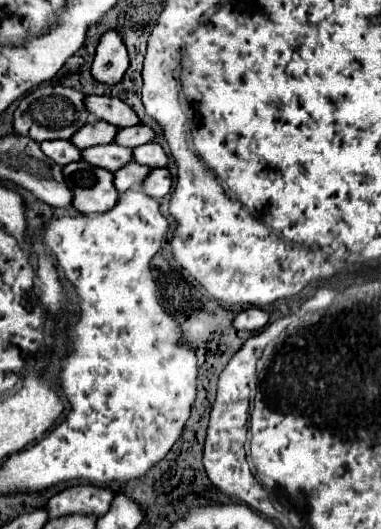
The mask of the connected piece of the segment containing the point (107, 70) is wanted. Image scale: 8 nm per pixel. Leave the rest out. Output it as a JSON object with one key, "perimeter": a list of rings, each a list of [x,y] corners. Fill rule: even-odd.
{"perimeter":[[[111,30],[103,34],[91,66],[91,76],[101,84],[119,84],[127,68],[129,58],[119,32]]]}

